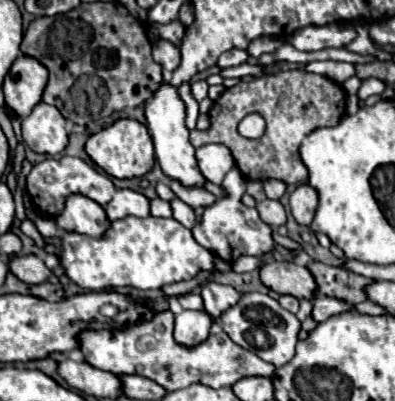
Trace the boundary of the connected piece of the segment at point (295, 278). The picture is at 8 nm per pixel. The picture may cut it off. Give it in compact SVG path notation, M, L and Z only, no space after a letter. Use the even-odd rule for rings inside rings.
M272 261L260 269L262 283L278 295L292 295L298 299L312 299L318 291L314 275L292 261Z

